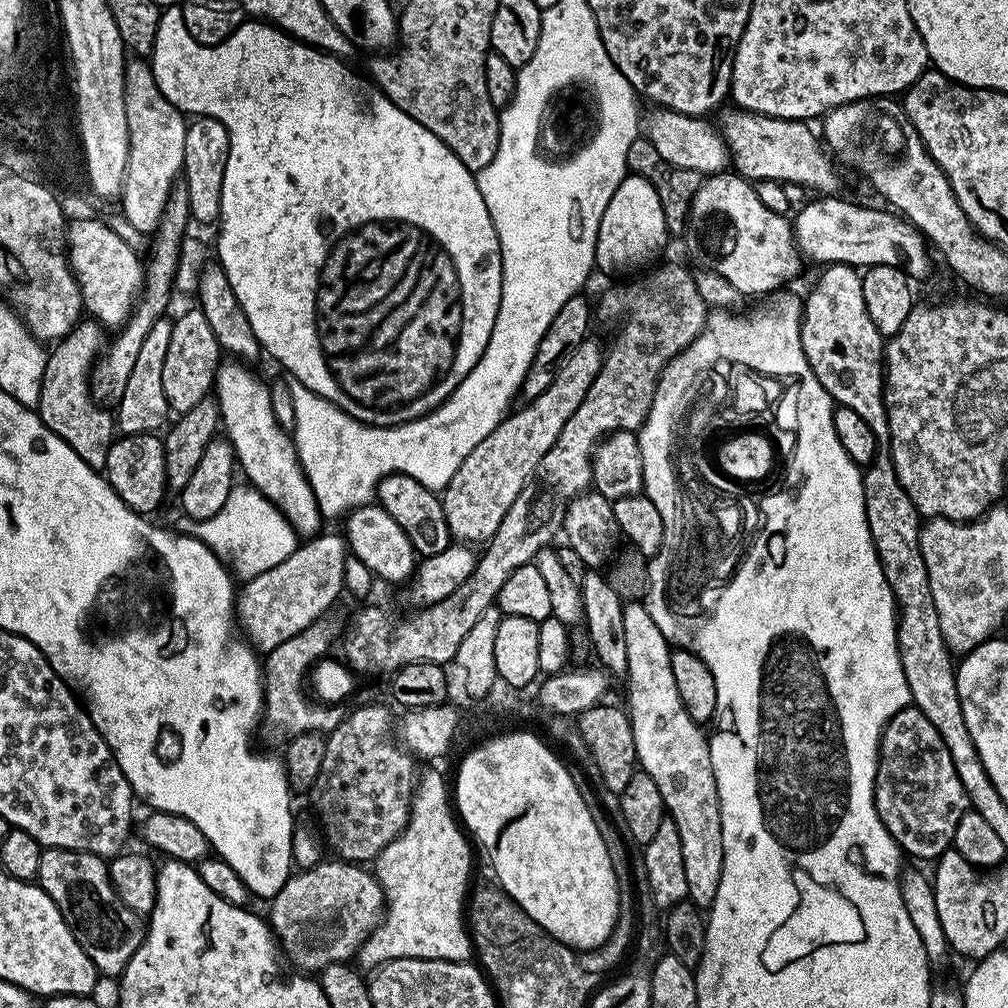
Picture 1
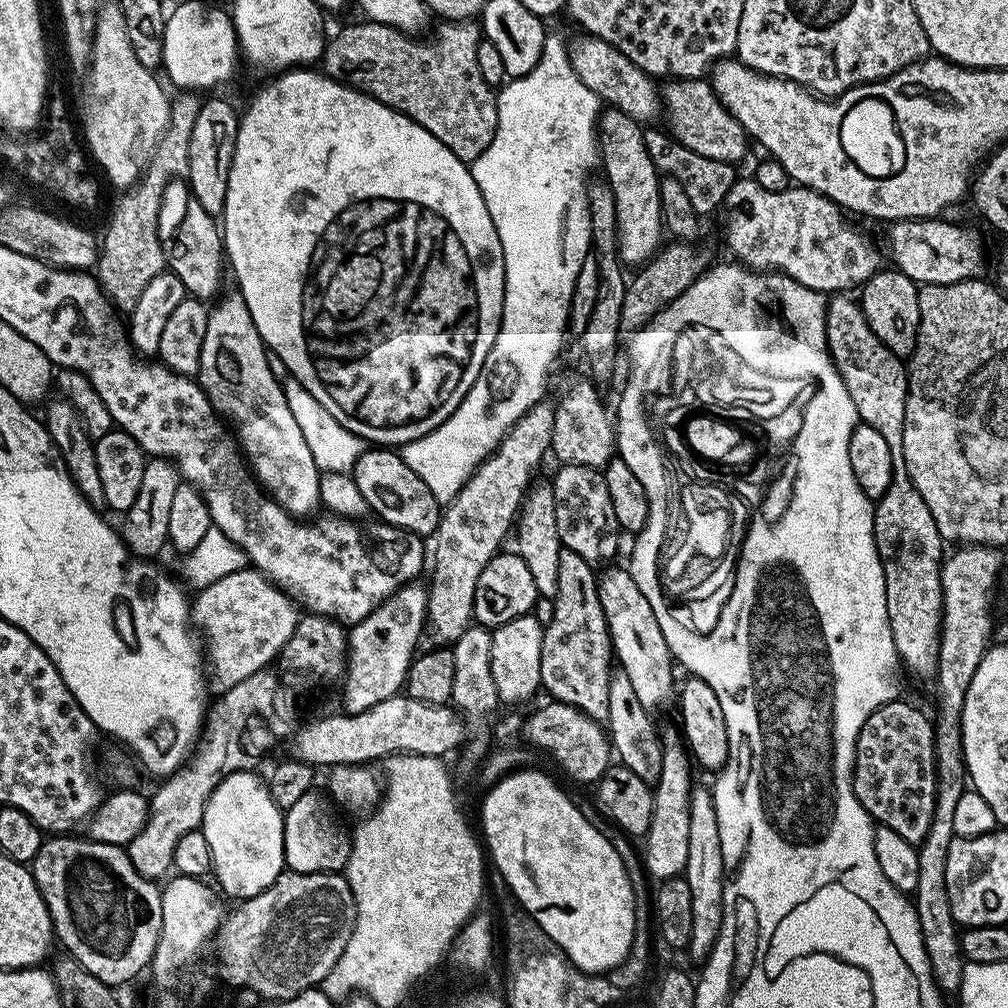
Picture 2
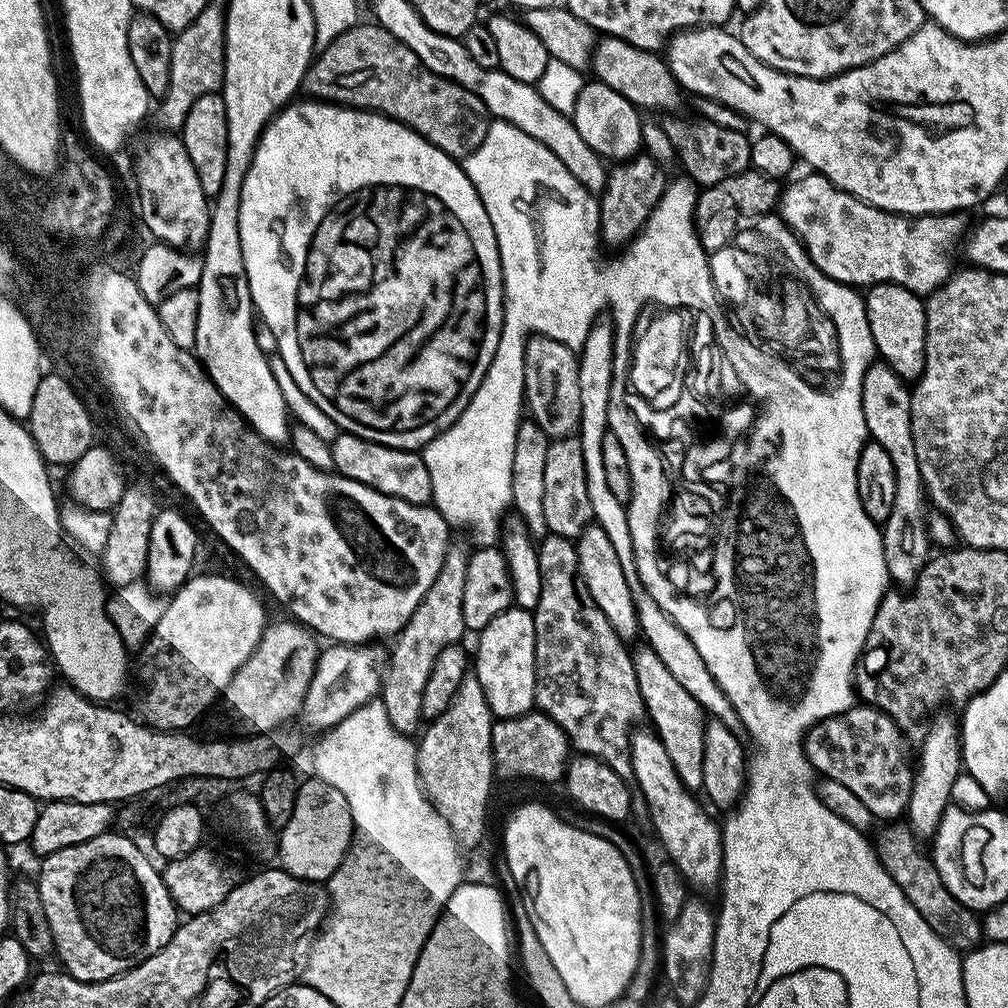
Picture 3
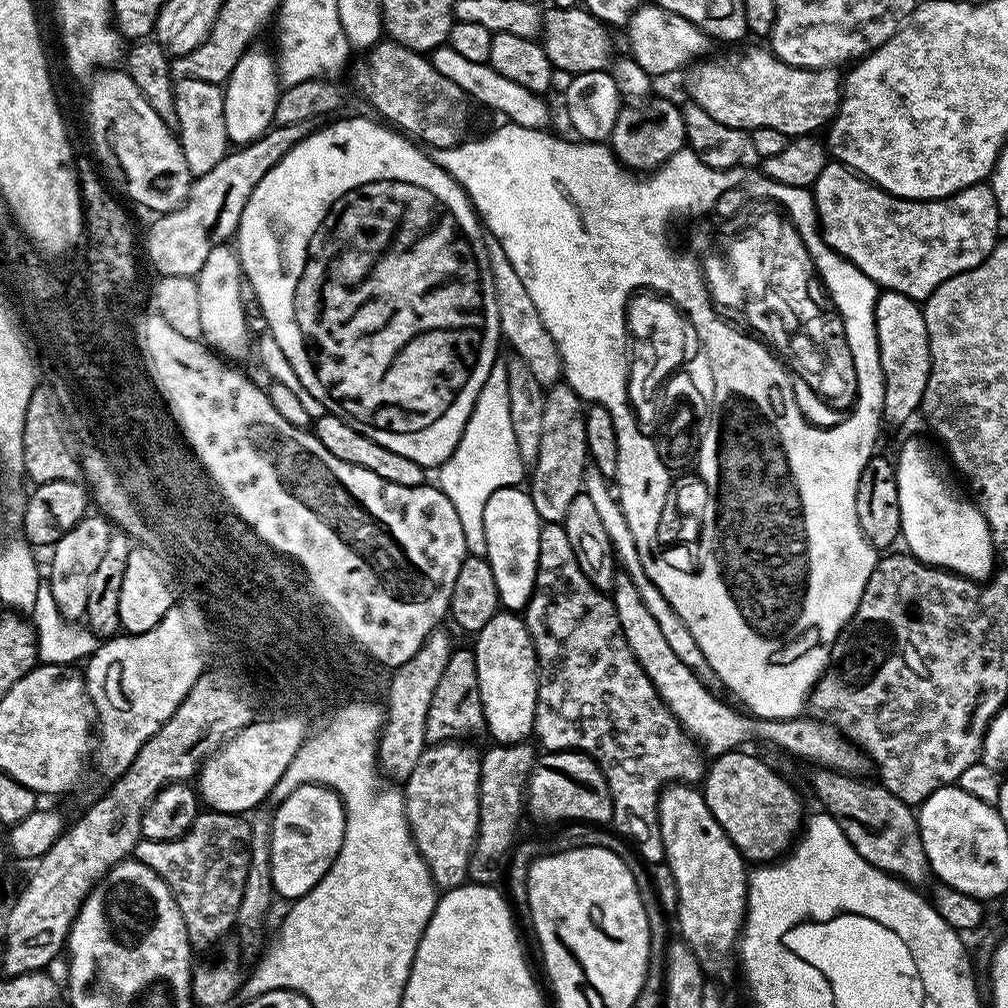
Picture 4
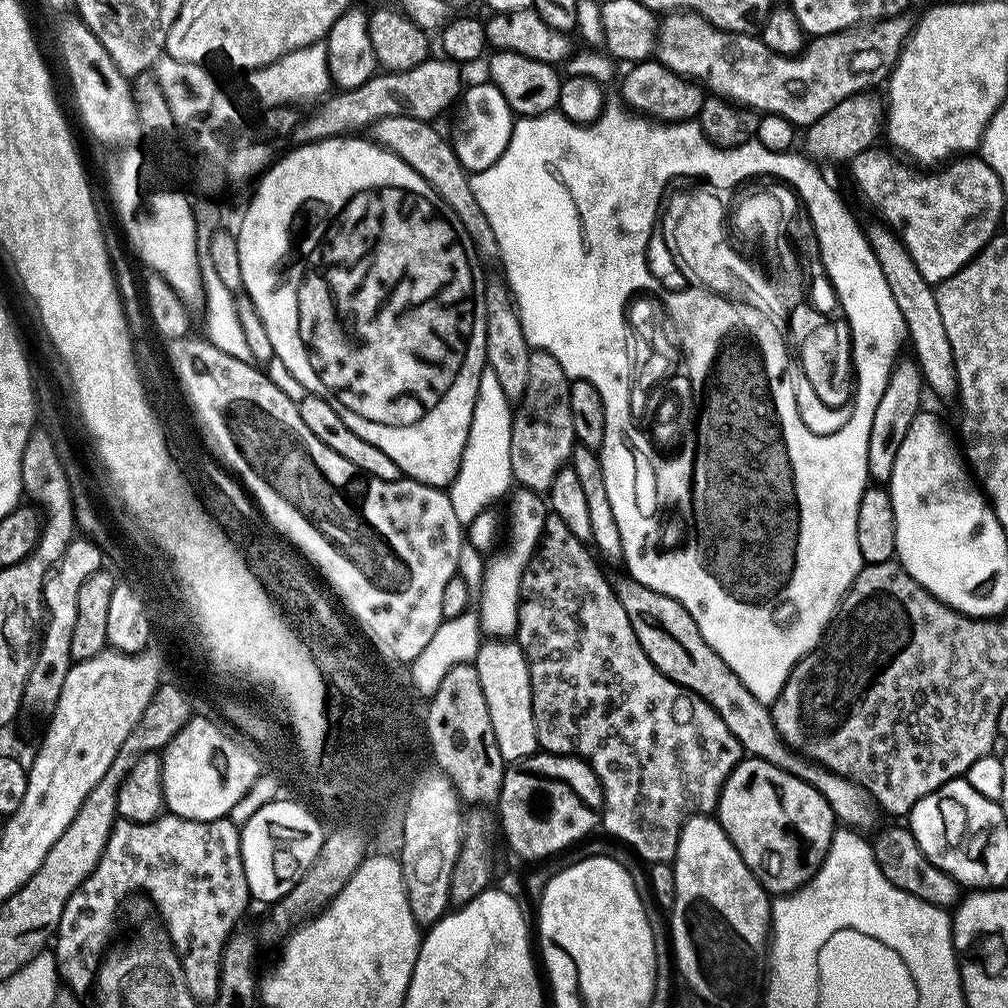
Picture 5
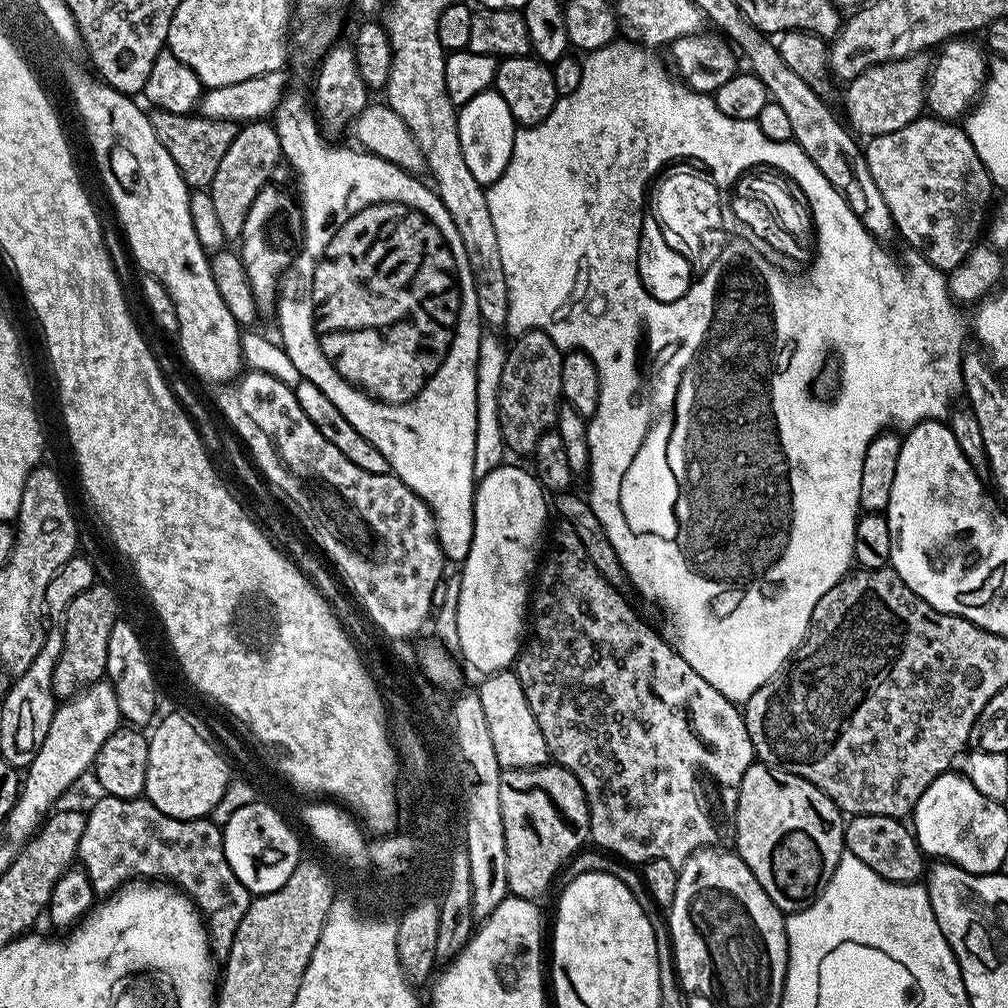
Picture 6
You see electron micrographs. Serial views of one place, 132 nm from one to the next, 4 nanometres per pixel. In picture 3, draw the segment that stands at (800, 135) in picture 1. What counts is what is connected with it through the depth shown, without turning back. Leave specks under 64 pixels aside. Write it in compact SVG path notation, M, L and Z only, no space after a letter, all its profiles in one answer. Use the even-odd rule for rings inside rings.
M601 35L596 42L596 49L592 52L592 62L590 72L593 72L595 79L601 84L610 86L614 90L618 90L618 94L622 94L622 98L626 98L638 110L644 108L668 108L664 110L676 110L680 104L680 96L682 97L682 89L676 83L674 74L668 69L668 61L663 55L647 52L638 46L630 46L630 42L622 42L622 38L614 38L613 36Z

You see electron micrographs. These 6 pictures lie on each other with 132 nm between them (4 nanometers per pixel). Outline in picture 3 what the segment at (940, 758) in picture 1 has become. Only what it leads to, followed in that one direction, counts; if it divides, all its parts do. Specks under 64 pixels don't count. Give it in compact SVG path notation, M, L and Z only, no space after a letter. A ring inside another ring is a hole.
M853 706L842 714L831 716L829 720L812 725L803 738L804 754L809 765L816 768L827 779L842 782L856 797L862 801L862 806L870 810L870 814L880 822L896 822L908 811L910 792L914 779L914 768L908 765L908 752L904 749L905 733L884 712L871 706Z

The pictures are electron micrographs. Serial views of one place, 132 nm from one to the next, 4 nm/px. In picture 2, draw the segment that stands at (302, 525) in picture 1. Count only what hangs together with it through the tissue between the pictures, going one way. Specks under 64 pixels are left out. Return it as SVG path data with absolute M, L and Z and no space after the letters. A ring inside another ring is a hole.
M238 290L225 291L211 305L206 322L206 338L202 338L202 358L198 383L208 396L208 401L225 421L230 422L234 435L250 465L250 471L256 477L261 488L282 506L294 518L308 518L321 507L320 503L320 467L306 446L306 437L298 427L298 421L286 402L286 394L281 381L276 380L266 364L268 349L264 339L250 318L250 310Z

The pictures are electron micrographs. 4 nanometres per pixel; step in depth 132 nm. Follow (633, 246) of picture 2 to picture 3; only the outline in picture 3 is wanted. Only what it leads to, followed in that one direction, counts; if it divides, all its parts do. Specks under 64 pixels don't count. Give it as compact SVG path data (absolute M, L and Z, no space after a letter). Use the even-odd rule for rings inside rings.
M599 82L581 83L572 104L570 119L573 126L582 134L586 146L593 148L601 158L608 162L623 162L639 153L641 113L618 90Z

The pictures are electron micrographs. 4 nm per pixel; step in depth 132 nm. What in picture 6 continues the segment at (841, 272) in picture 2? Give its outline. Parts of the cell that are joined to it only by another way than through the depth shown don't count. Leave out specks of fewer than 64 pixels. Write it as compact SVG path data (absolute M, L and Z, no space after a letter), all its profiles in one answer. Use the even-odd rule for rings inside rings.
M921 118L894 134L871 137L863 150L870 175L890 206L899 239L917 248L917 253L941 272L951 273L973 248L972 239L989 215L988 199L994 187L967 131L956 122Z

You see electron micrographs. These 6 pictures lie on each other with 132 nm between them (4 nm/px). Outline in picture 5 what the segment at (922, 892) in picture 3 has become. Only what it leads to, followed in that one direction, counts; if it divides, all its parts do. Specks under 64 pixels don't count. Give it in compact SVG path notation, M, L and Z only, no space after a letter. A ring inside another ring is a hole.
M621 574L617 580L613 579L611 585L618 602L622 602L622 610L626 610L626 618L630 618L630 626L634 626L634 634L642 650L646 650L646 658L650 658L650 662L654 662L656 669L666 674L666 678L693 696L703 698L722 718L722 722L726 722L730 734L738 738L741 749L749 757L770 762L814 786L814 790L818 790L818 794L830 802L830 810L841 825L853 830L865 830L874 827L882 819L876 800L865 788L798 755L784 743L772 721L769 705L758 702L758 698L746 690L738 674L734 674L734 670L730 670L730 666L718 658L706 638L702 638L702 630L698 630L698 622L694 622L686 606L666 594L658 594L658 590L650 590L650 586L642 586L642 582L627 574Z

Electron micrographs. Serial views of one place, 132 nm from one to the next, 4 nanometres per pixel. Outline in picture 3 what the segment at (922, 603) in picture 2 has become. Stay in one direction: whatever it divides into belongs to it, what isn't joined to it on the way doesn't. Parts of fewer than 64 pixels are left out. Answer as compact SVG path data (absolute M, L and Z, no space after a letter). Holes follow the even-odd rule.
M874 362L868 367L866 378L862 382L862 414L868 427L868 436L878 446L882 446L882 450L886 450L886 454L890 454L890 462L894 462L894 510L890 510L890 518L882 526L882 535L884 538L884 565L888 571L889 581L896 586L915 584L918 574L927 566L930 553L934 548L928 534L928 516L926 511L924 512L924 504L926 508L924 479L918 470L918 454L914 454L911 405L912 393L909 385L901 376L894 374L894 370L890 370L888 364Z

